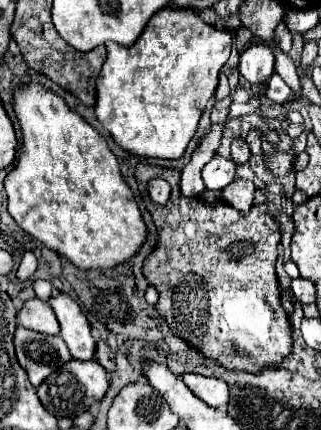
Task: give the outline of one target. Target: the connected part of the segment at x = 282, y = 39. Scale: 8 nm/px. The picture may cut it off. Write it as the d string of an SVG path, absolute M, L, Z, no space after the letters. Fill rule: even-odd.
M282 20L282 22L278 24L274 36L276 36L278 46L280 46L284 52L290 52L290 48L292 48L292 34L290 34L290 30L288 30L288 26L286 26L286 20Z

